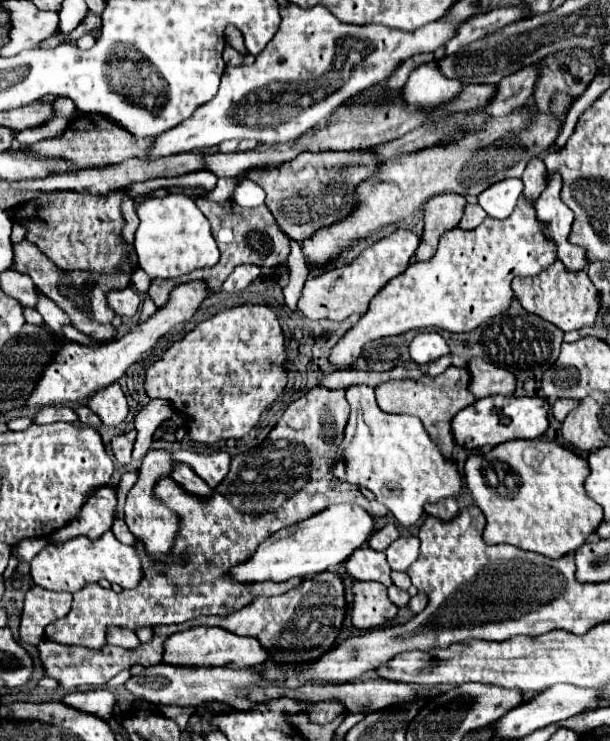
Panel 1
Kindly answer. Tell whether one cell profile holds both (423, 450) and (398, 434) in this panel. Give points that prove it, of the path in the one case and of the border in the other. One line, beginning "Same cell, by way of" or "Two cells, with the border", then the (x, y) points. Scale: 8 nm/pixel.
Same cell, by way of (411, 447)

